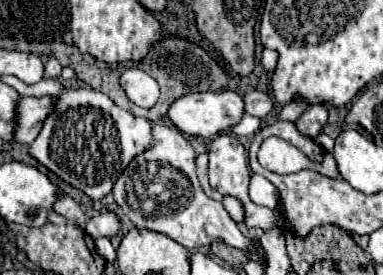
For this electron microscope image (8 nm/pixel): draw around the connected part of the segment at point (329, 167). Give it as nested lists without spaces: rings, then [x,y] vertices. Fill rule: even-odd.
[[[325,152],[325,158],[323,158],[323,162],[321,164],[317,164],[319,168],[317,168],[317,172],[319,174],[323,174],[323,176],[327,176],[327,178],[339,178],[339,172],[337,172],[337,166],[335,166],[335,160],[333,160],[333,156],[331,154],[327,154]]]

